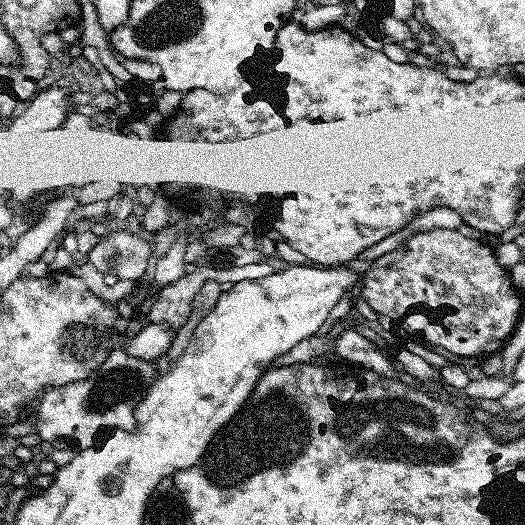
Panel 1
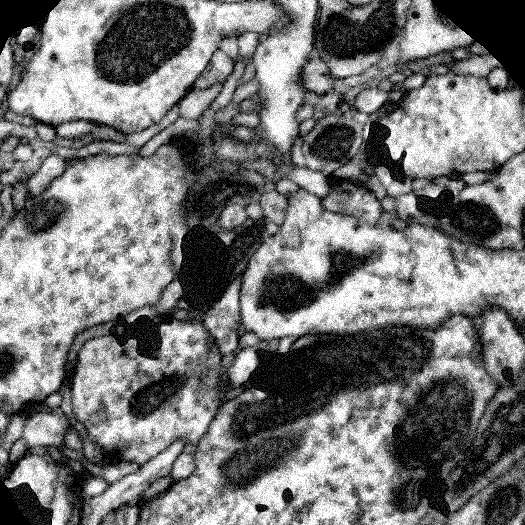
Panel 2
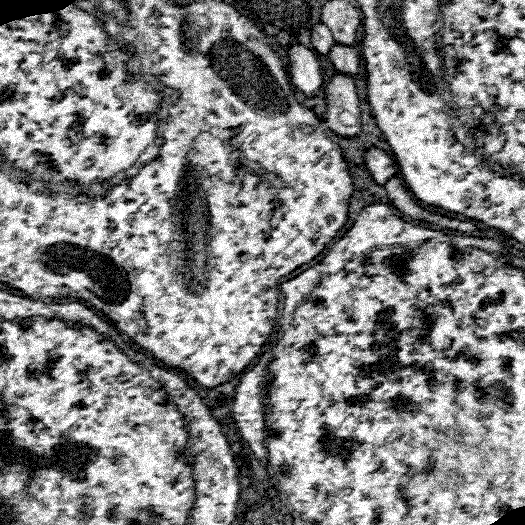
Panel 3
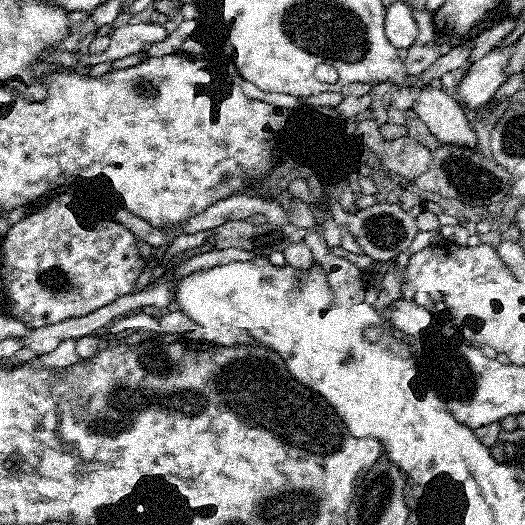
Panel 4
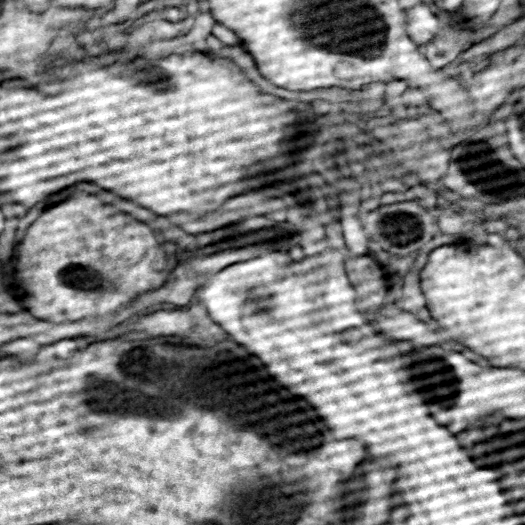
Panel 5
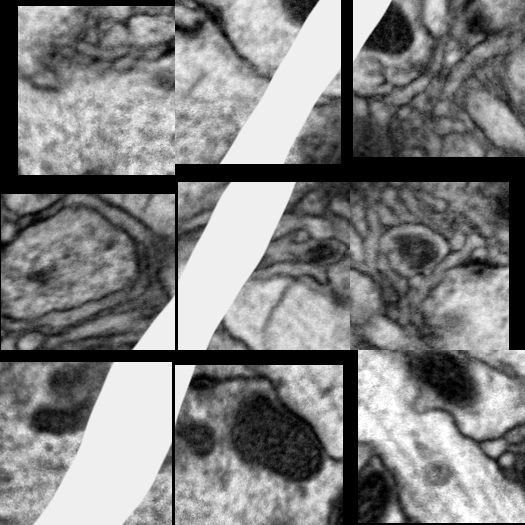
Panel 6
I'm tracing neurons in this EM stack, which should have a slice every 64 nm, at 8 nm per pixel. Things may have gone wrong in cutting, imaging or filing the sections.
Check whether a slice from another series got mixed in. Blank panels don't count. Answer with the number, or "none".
3

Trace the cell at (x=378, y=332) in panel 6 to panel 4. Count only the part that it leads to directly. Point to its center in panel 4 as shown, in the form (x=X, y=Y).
(x=407, y=316)

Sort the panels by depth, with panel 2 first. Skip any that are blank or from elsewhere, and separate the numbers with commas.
2, 5, 4, 6, 1

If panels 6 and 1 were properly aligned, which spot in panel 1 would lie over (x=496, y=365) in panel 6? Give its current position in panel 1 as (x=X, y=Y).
(x=55, y=383)

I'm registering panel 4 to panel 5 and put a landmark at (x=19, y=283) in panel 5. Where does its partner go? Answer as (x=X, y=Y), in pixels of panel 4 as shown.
(x=0, y=286)

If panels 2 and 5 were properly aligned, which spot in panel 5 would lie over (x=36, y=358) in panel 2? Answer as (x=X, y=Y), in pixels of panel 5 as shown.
(x=36, y=168)

